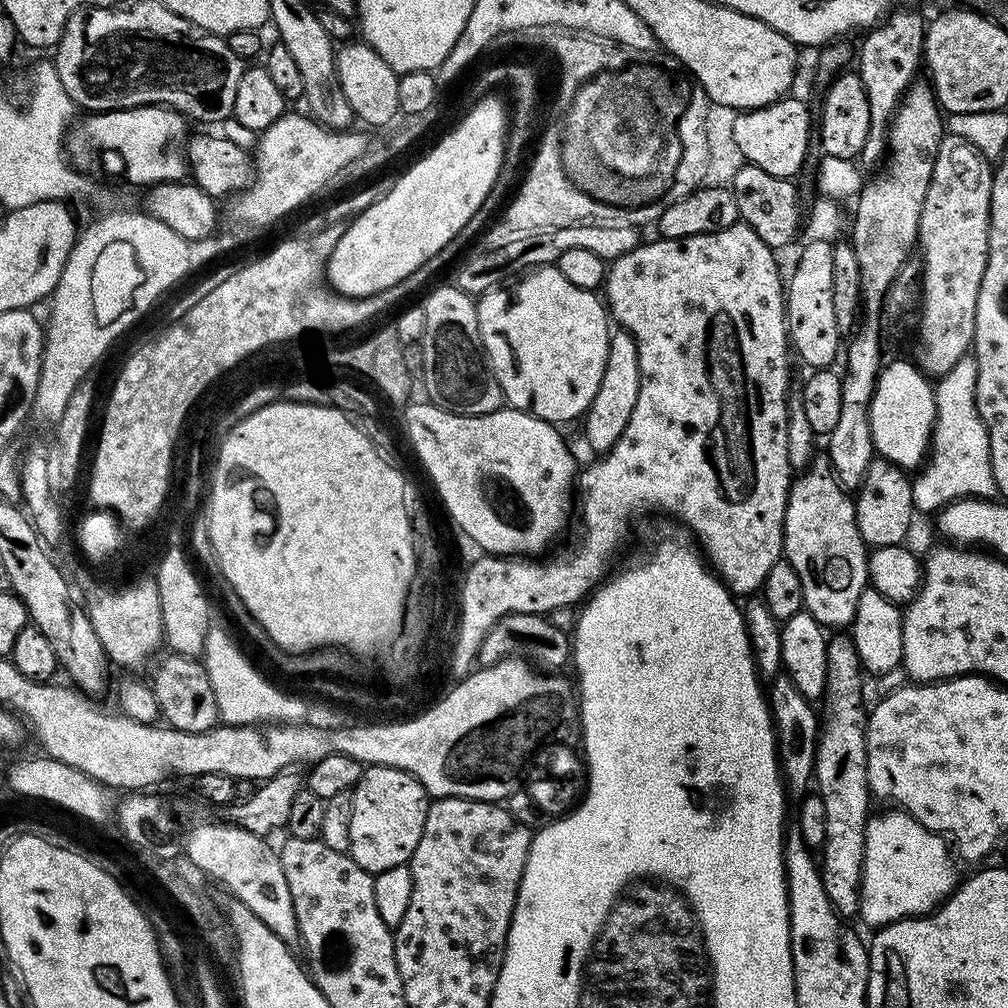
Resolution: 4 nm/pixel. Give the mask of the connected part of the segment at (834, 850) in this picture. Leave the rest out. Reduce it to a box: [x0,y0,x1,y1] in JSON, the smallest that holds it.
[814,634,870,918]

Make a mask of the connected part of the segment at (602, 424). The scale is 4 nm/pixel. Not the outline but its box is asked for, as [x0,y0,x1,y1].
[582,331,639,454]

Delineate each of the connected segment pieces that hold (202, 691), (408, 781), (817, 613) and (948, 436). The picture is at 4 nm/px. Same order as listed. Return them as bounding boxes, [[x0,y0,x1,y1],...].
[[152,653,219,733],[348,764,430,874],[783,455,869,630],[912,355,997,513]]

